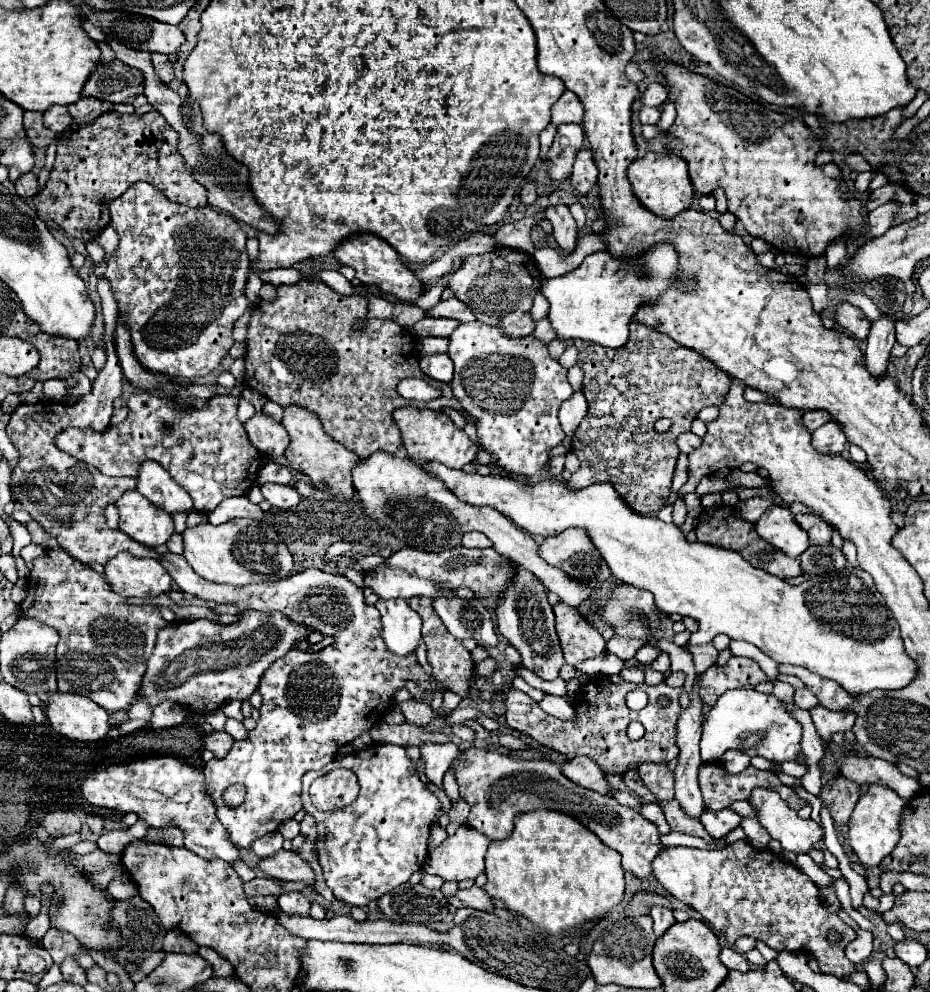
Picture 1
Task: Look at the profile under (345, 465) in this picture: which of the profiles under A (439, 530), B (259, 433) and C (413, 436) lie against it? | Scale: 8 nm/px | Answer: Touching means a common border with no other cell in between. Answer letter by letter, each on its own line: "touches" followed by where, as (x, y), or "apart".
A: touches (351, 478)
B: touches (288, 439)
C: apart

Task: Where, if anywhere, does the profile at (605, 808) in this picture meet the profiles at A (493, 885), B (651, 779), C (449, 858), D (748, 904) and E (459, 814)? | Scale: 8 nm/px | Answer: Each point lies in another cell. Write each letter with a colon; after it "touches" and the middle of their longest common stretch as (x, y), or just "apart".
A: touches (572, 817)
B: apart
C: touches (479, 832)
D: touches (653, 859)
E: touches (468, 809)

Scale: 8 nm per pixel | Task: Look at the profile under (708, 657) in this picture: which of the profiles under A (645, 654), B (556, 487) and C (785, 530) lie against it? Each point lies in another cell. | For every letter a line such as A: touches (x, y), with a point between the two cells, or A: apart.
A: apart
B: touches (698, 645)
C: apart

